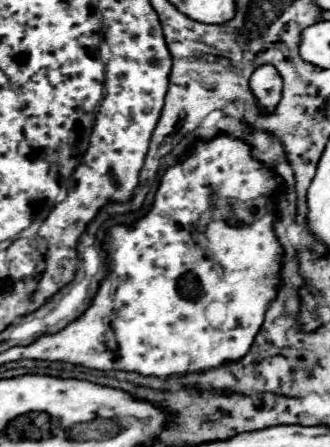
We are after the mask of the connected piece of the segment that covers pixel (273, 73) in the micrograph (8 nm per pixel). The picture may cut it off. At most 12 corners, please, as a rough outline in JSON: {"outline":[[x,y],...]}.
{"outline":[[272,65],[258,67],[250,91],[264,113],[280,101],[282,79]]}

